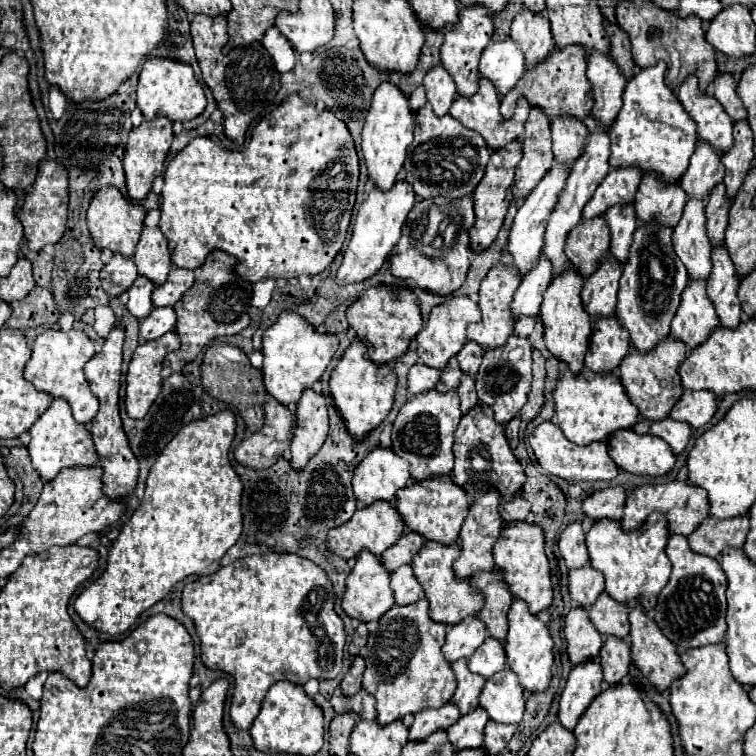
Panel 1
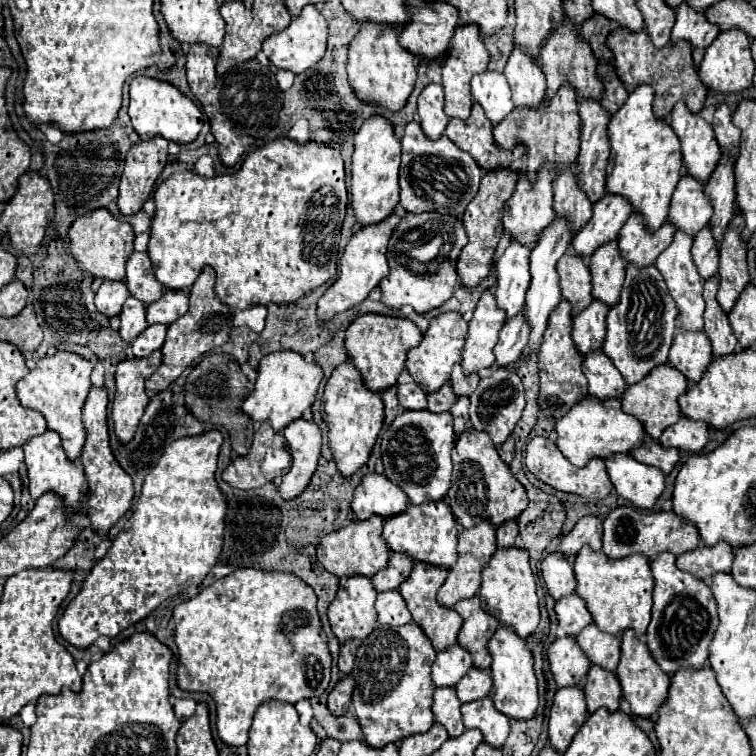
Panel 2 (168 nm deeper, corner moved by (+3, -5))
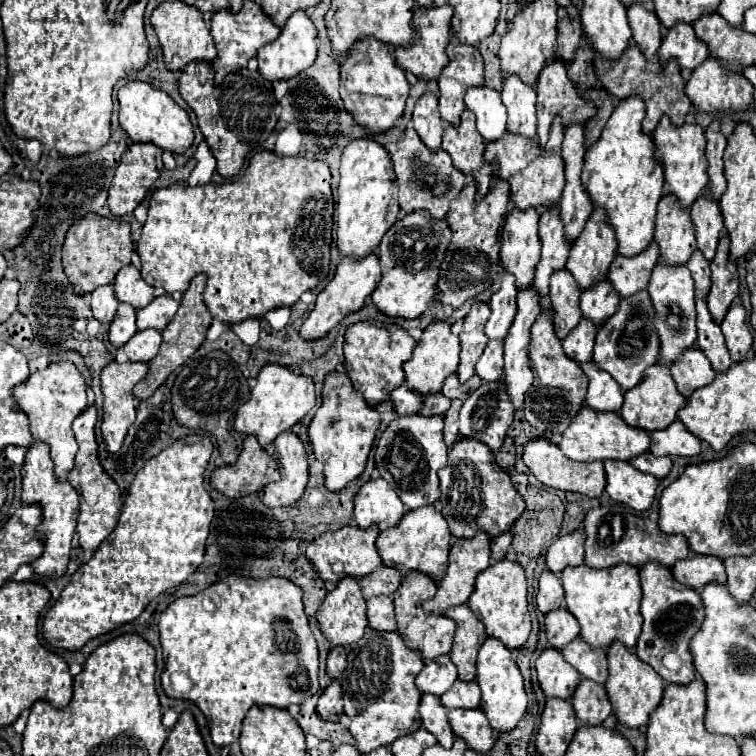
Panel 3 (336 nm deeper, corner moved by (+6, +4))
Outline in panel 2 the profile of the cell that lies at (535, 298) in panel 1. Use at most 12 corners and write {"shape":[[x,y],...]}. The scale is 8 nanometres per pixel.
{"shape":[[522,313],[506,321],[494,347],[494,365],[510,367],[530,327]]}

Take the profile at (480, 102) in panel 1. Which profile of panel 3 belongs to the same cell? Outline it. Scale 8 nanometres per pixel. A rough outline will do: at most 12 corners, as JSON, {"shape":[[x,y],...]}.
{"shape":[[467,108],[443,132],[459,170],[477,180],[477,198],[491,188],[495,164],[483,160],[485,140]]}

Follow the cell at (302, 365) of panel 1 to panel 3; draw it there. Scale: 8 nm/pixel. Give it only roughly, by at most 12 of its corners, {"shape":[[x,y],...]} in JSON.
{"shape":[[261,368],[235,430],[267,448],[315,406],[311,376]]}

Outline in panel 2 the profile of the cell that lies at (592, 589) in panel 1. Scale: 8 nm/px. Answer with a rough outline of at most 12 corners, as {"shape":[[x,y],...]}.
{"shape":[[576,593],[554,605],[558,627],[576,637],[592,621]]}

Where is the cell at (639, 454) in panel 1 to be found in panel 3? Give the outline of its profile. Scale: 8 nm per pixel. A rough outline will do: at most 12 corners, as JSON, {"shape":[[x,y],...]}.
{"shape":[[605,460],[607,494],[641,512],[659,480],[623,460]]}

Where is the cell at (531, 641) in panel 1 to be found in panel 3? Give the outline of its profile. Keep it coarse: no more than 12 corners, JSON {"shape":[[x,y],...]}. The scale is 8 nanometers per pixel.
{"shape":[[497,638],[479,648],[481,708],[499,732],[527,710],[523,674]]}

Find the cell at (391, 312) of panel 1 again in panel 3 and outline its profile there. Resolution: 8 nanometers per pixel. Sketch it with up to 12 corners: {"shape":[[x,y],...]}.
{"shape":[[363,320],[345,332],[347,374],[379,404],[403,384],[413,336]]}

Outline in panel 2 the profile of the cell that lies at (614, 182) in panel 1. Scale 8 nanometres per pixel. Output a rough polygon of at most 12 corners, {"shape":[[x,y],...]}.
{"shape":[[606,193],[592,219],[572,241],[590,257],[632,215],[628,201]]}

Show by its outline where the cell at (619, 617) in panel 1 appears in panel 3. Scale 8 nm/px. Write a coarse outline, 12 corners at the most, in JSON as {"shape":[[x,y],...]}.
{"shape":[[577,636],[561,652],[583,678],[605,684],[603,648]]}

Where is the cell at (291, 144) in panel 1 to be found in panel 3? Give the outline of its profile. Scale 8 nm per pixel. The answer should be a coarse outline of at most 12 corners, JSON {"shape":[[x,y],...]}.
{"shape":[[257,152],[153,190],[137,252],[213,318],[293,306],[329,274],[331,170]]}

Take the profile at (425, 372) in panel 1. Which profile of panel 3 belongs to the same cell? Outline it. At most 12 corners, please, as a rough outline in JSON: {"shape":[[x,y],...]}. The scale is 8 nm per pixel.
{"shape":[[405,384],[391,392],[397,414],[415,414],[423,396]]}

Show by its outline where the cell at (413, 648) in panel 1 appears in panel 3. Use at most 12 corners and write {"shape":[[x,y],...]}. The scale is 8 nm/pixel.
{"shape":[[365,630],[341,674],[359,752],[421,728],[425,662]]}

